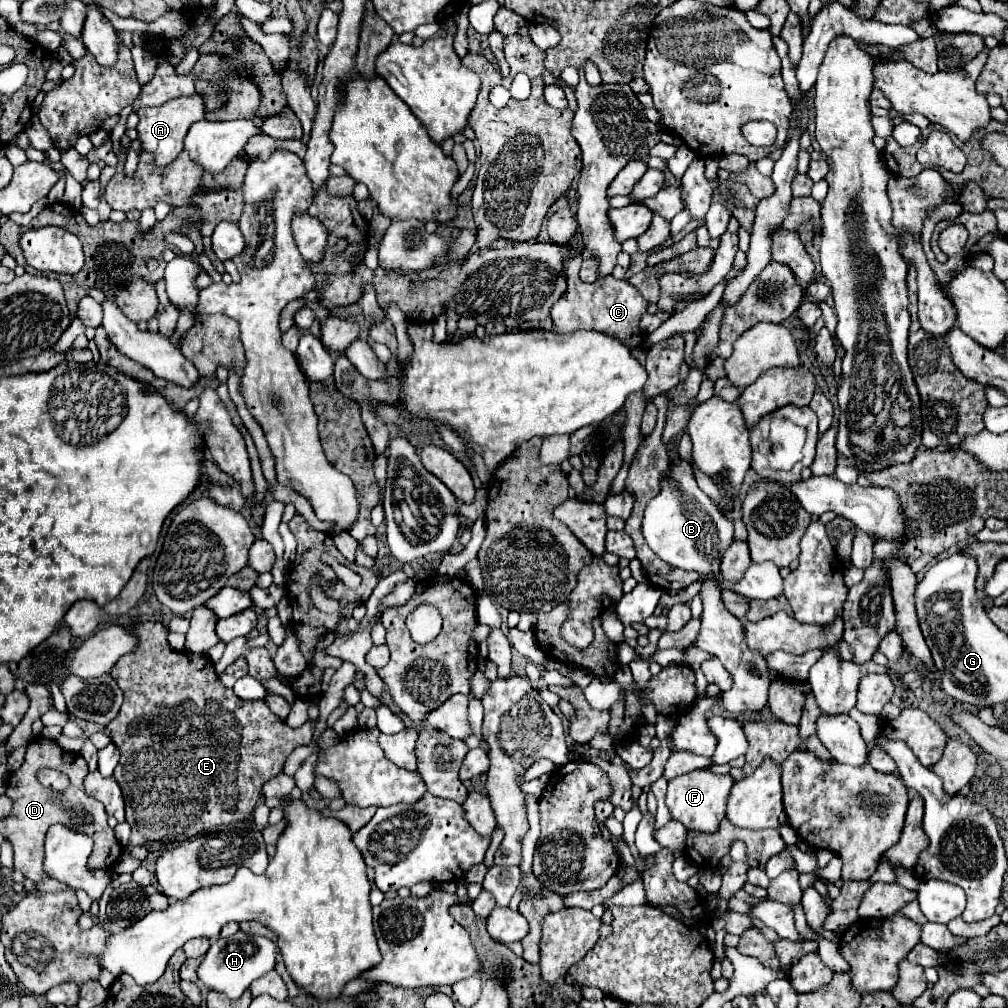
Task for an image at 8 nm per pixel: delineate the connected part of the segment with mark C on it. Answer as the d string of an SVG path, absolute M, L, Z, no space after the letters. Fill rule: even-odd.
M576 234L566 243L566 247L572 253L572 256L567 258L563 264L568 289L560 297L560 301L552 307L552 319L554 319L558 333L572 333L574 329L592 329L592 331L602 331L606 335L616 335L630 349L642 345L644 337L640 333L638 323L640 323L642 313L646 311L646 301L626 279L618 281L612 275L599 278L590 285L582 283L578 276L583 260L581 255L583 248L578 243L579 237L580 234Z

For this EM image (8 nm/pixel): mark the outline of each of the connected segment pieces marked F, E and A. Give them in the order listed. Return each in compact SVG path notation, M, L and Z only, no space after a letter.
M696 769L692 773L680 775L668 783L666 805L670 809L672 819L684 823L686 829L698 833L716 833L722 819L726 819L726 803L734 779L730 775L714 775L704 769Z
M146 621L146 623L134 623L128 629L132 629L134 633L138 633L140 637L140 647L130 653L124 655L110 671L110 675L118 681L118 687L124 691L124 703L122 709L118 713L116 719L112 719L106 727L104 733L112 739L112 743L120 749L122 757L120 763L116 765L114 771L114 779L118 781L124 801L126 801L126 821L132 825L132 835L130 835L130 845L134 847L146 847L150 853L164 853L166 849L174 849L178 847L182 841L206 833L206 831L216 831L214 827L222 827L222 825L230 825L230 823L240 823L244 819L248 819L252 815L252 811L256 809L256 803L260 801L262 795L262 785L266 781L270 781L272 777L282 773L284 761L290 755L290 751L298 745L306 745L312 739L312 731L314 731L314 721L306 721L300 729L290 729L282 719L278 719L266 705L266 701L242 701L238 697L234 697L232 689L226 689L218 679L216 679L216 671L212 669L212 663L208 657L204 655L194 655L194 653L178 653L174 649L170 649L168 643L168 629L164 627L164 623L160 621Z
M192 95L192 97L176 97L160 107L142 107L136 111L136 115L140 117L138 123L138 141L142 145L142 151L152 153L154 155L154 165L162 167L162 165L170 165L182 151L182 141L190 129L192 123L196 123L198 119L204 119L204 103L200 95Z

